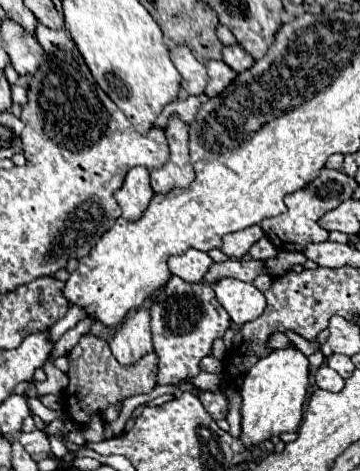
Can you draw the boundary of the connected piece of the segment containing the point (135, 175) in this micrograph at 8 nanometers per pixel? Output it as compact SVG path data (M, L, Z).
M132 167L124 179L124 185L114 193L122 217L128 221L140 219L140 215L148 209L150 199L154 197L150 189L150 179L148 179L148 169L146 167Z

